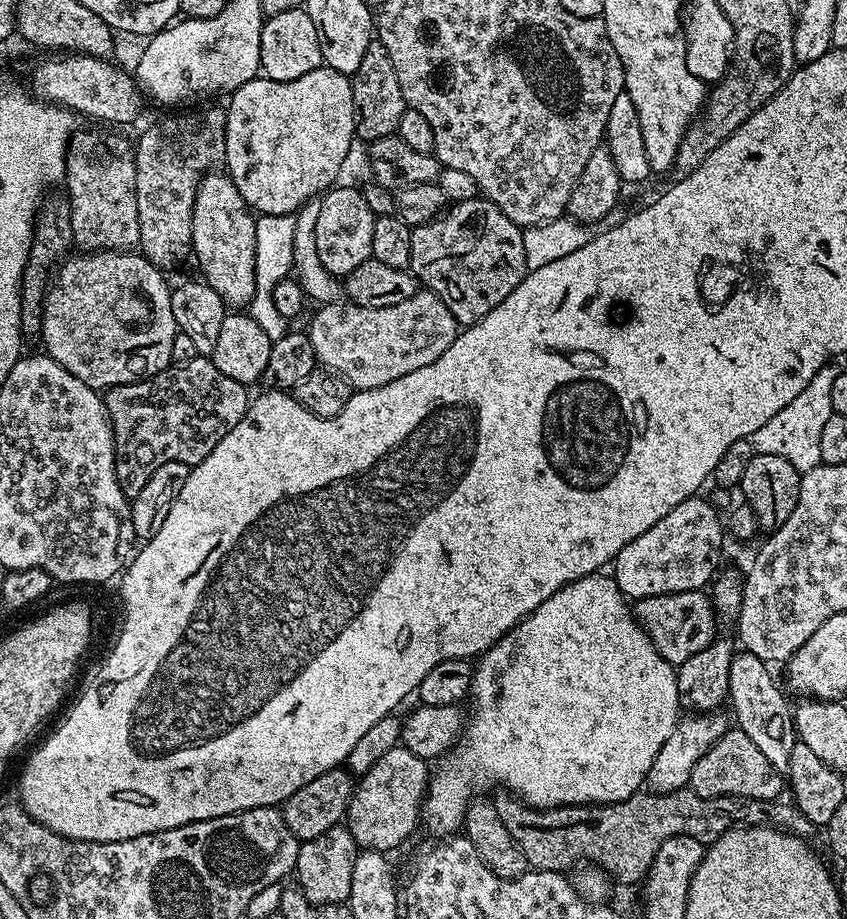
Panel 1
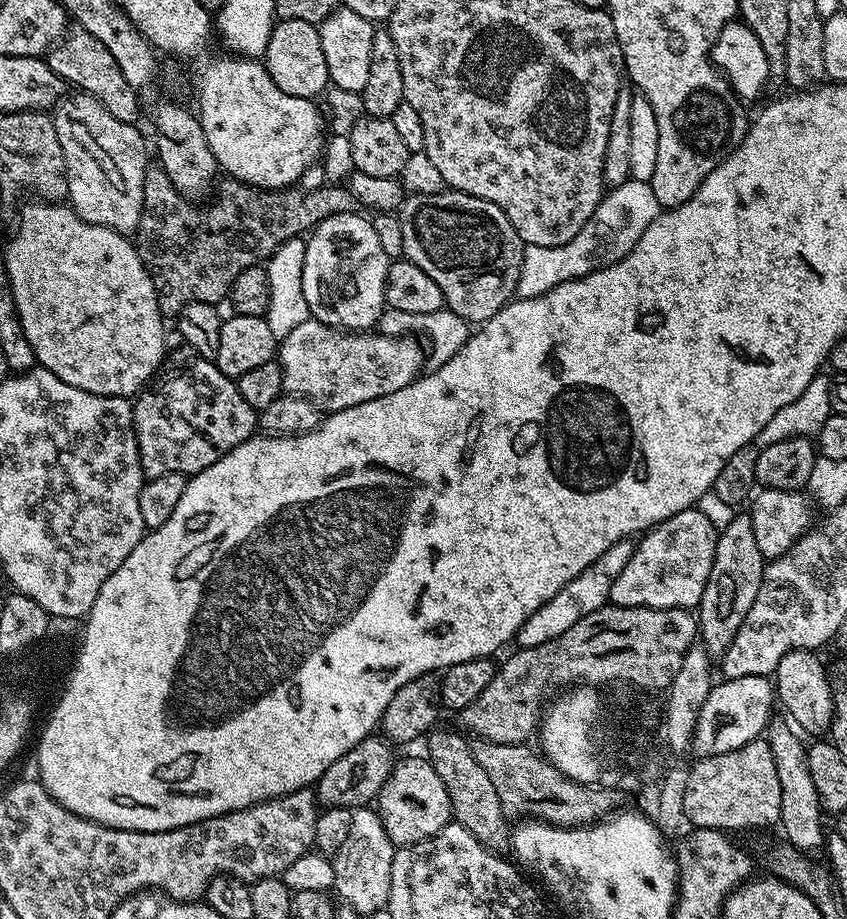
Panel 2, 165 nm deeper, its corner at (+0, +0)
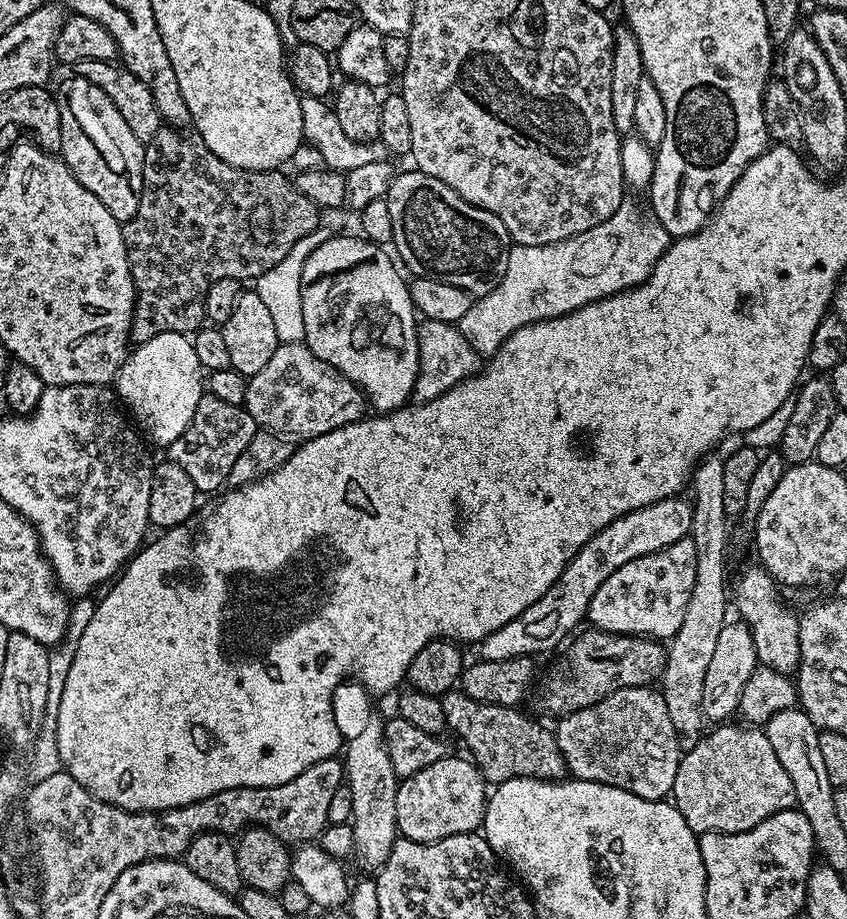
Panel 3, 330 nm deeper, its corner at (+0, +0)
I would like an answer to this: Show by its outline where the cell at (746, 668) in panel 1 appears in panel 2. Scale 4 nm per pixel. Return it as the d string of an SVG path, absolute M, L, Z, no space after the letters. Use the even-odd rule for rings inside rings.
M776 718L769 724L766 739L770 746L770 754L774 754L774 764L778 766L778 780L782 782L782 814L778 821L784 827L783 839L802 852L816 854L826 844L824 819L826 813L820 806L818 790L814 790L814 778L810 778L808 753L805 741L796 737L797 729L787 719Z

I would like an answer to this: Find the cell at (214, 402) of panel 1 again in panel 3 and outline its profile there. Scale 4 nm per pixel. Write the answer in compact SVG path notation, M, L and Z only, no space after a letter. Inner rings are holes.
M205 394L200 397L198 410L194 410L190 426L186 426L184 433L174 443L167 445L167 459L190 474L190 482L194 482L197 493L219 493L228 484L228 475L234 462L249 446L257 429L258 425L245 407L228 405L221 398Z

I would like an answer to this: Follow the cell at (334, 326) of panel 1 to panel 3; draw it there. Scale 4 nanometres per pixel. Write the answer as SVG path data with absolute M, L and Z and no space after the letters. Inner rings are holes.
M303 342L276 347L266 366L247 379L243 407L259 427L289 438L300 436L301 441L338 430L338 426L362 420L366 415L364 394L357 384L322 362Z

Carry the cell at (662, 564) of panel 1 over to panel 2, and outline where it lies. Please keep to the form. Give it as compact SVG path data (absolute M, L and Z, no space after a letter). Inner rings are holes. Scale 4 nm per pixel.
M697 507L682 510L674 518L648 529L633 547L630 562L608 591L609 601L627 608L695 609L714 566L718 531Z

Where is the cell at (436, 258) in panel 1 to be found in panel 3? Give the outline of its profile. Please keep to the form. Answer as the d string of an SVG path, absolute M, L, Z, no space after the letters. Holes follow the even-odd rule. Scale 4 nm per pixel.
M419 170L411 171L397 171L393 175L386 197L390 206L390 222L394 222L392 244L396 248L395 255L399 263L405 269L408 267L413 277L429 276L435 280L450 282L450 286L462 286L462 290L469 292L473 298L487 295L499 286L506 272L510 247L506 226L502 226L502 222L494 214L466 202L457 192L450 190L446 182Z

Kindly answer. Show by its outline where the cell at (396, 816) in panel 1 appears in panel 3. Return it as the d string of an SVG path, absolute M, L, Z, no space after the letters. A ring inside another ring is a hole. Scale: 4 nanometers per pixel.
M455 754L443 756L434 766L426 766L426 770L418 770L418 774L405 776L399 781L397 790L397 833L403 839L429 844L442 838L450 838L467 832L475 833L484 822L484 806L486 803L486 781L480 769L471 759Z

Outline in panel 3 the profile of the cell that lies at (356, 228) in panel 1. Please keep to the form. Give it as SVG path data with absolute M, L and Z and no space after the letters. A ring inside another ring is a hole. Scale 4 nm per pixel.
M329 235L316 249L310 258L306 258L306 266L302 266L302 282L300 283L300 297L302 298L302 322L304 323L303 343L307 344L308 349L322 362L337 368L350 382L354 382L364 394L364 399L369 405L372 404L377 413L393 412L395 408L405 407L412 400L412 391L414 382L418 378L420 369L420 355L418 354L418 338L416 329L418 327L418 313L416 307L412 305L410 290L408 289L409 281L400 277L401 269L397 261L391 255L387 256L385 249L379 244L372 243L371 240L365 240L363 235L356 236L331 236Z

